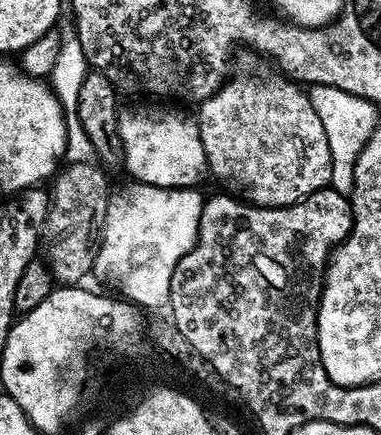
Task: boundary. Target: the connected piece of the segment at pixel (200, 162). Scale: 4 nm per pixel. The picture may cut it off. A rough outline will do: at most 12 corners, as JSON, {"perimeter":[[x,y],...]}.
{"perimeter":[[166,104],[118,115],[124,170],[194,188],[207,173],[197,121]]}

